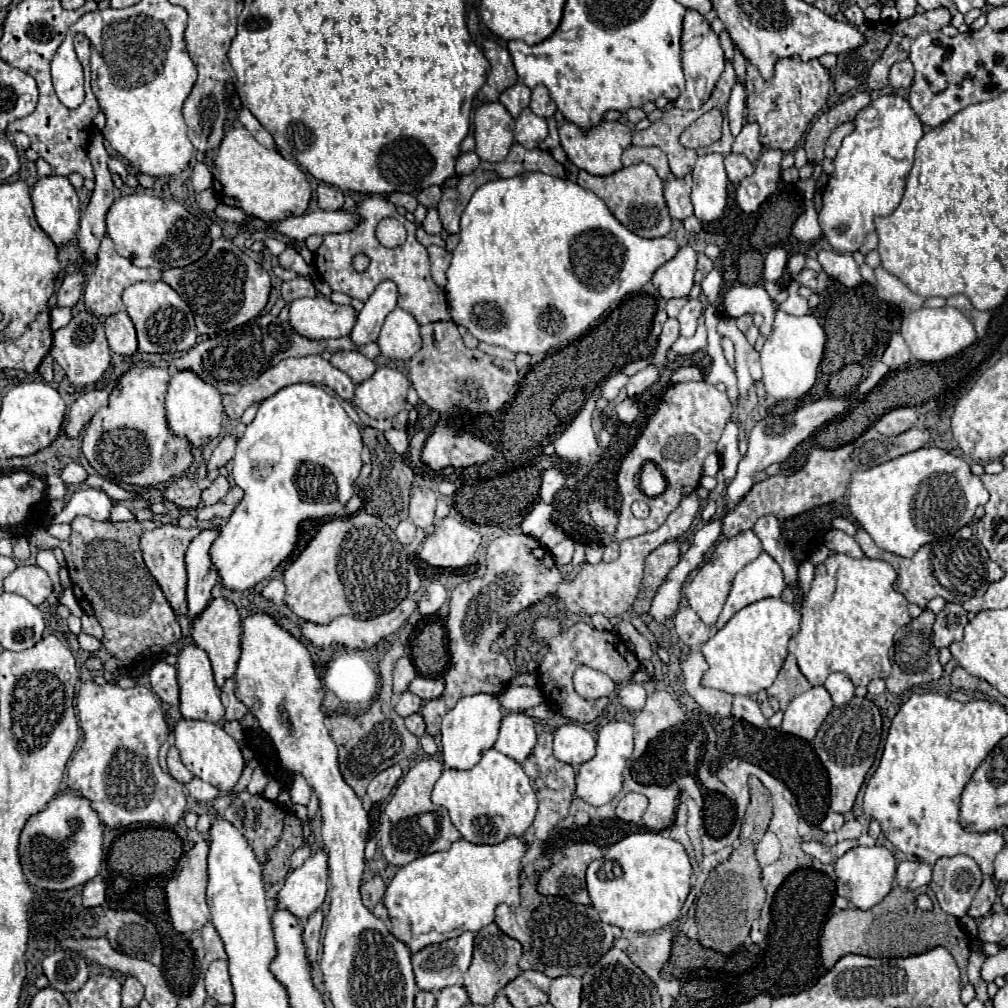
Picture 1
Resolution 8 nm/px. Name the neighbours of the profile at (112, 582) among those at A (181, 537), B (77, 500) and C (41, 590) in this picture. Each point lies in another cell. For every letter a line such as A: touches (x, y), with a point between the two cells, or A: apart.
A: touches (149, 570)
B: touches (90, 517)
C: apart

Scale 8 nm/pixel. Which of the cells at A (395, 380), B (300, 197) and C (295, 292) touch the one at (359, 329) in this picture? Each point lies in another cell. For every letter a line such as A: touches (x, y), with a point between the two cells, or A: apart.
A: apart
B: apart
C: apart

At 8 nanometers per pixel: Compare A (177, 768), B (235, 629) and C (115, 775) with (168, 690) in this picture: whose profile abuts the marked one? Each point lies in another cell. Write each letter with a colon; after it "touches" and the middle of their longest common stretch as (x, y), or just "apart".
A: apart
B: apart
C: touches (155, 694)

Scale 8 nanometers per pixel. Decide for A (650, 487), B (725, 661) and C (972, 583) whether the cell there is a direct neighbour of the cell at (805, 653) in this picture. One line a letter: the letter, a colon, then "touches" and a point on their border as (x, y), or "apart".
A: apart
B: touches (797, 631)
C: touches (895, 572)

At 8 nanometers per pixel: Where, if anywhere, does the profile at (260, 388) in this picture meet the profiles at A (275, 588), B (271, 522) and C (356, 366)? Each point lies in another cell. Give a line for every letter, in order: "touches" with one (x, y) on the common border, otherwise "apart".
A: apart
B: touches (286, 386)
C: touches (343, 372)

